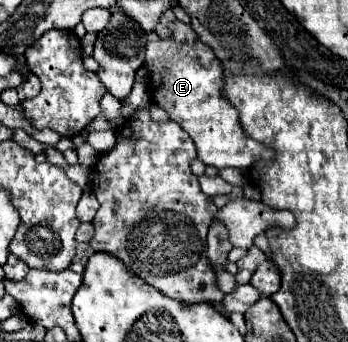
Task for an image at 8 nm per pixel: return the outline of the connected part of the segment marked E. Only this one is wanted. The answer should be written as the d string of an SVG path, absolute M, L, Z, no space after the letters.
M173 21L169 29L171 37L147 43L144 64L147 66L150 82L157 84L155 103L167 111L169 119L177 121L189 133L197 147L197 157L205 165L213 165L217 169L247 169L253 161L271 157L267 153L271 149L243 133L237 111L221 95L223 75L221 63L217 61L215 53L201 43L197 33L189 25Z

